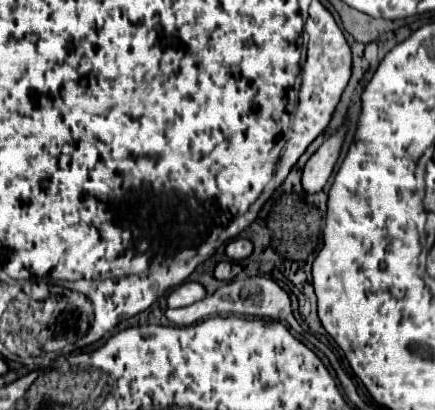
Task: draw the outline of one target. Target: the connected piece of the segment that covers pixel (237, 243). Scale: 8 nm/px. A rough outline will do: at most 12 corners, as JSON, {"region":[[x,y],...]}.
{"region":[[236,238],[226,246],[230,260],[244,260],[254,246],[246,238]]}

